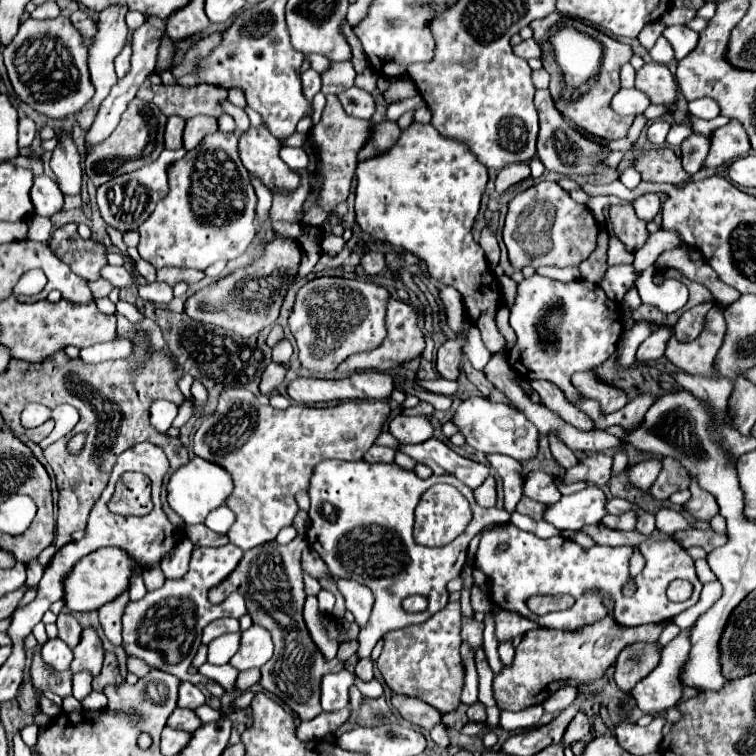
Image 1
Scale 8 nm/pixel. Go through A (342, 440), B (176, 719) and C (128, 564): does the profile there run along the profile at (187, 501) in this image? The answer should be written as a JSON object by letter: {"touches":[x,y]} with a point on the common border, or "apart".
{"A":{"touches":[223,468]},"B":"apart","C":"apart"}

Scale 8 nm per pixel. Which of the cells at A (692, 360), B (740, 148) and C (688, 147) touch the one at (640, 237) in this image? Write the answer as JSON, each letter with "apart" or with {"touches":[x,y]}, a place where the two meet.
{"A":"apart","B":"apart","C":"apart"}

